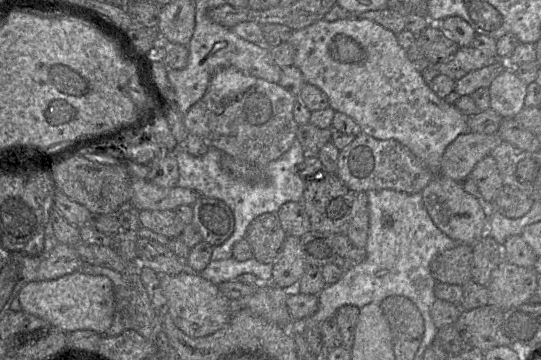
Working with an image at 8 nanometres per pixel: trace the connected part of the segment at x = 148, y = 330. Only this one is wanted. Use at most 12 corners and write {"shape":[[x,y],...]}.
{"shape":[[137,269],[79,271],[114,285],[114,320],[105,335],[134,330],[153,341],[163,331]]}

